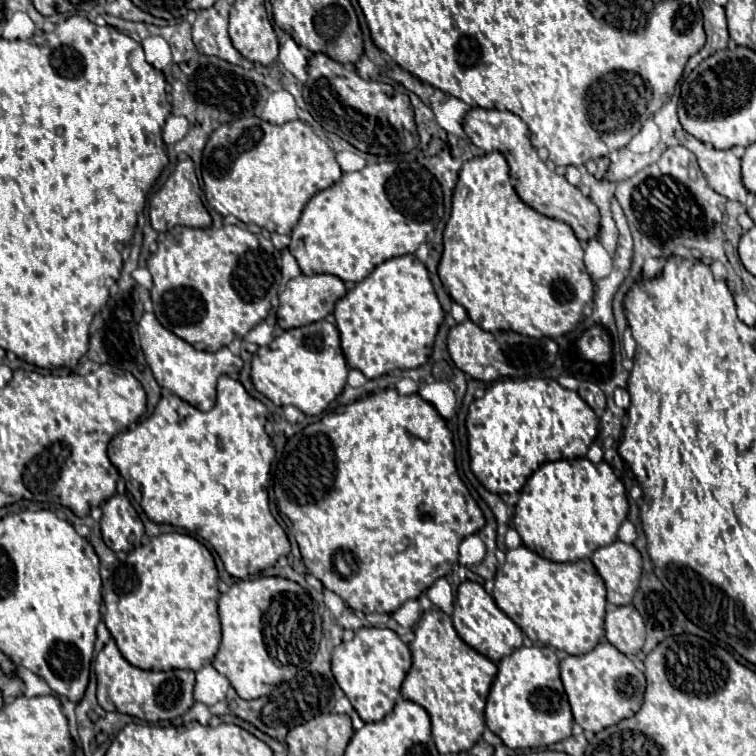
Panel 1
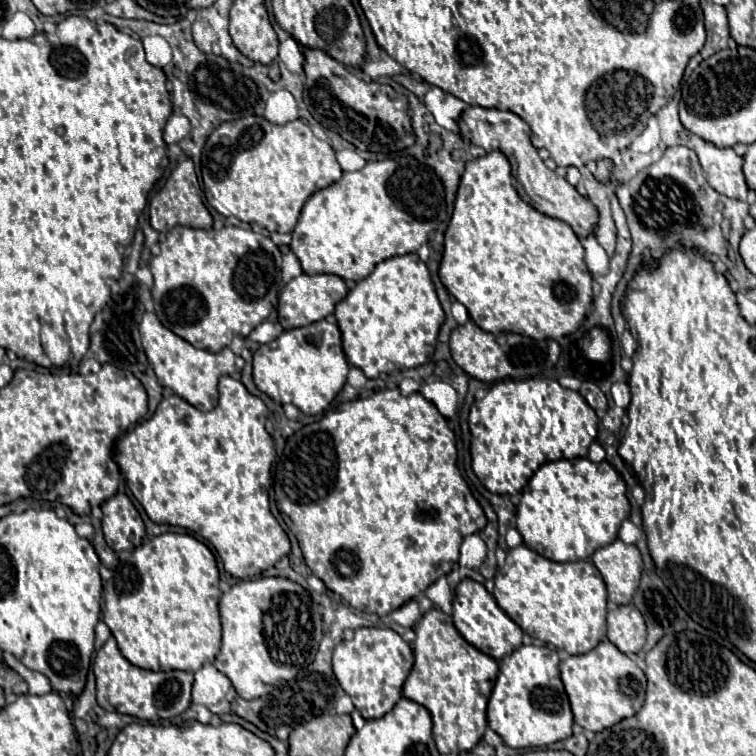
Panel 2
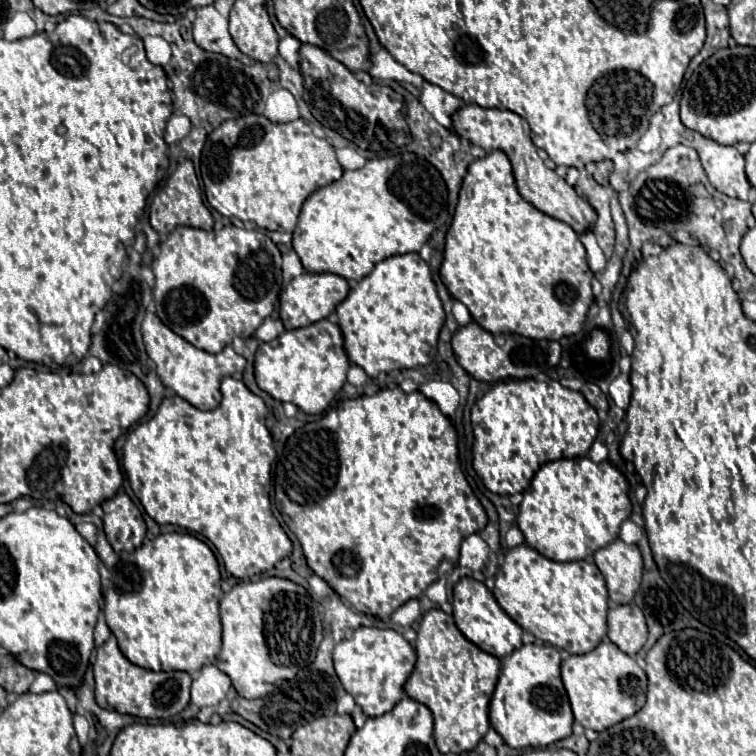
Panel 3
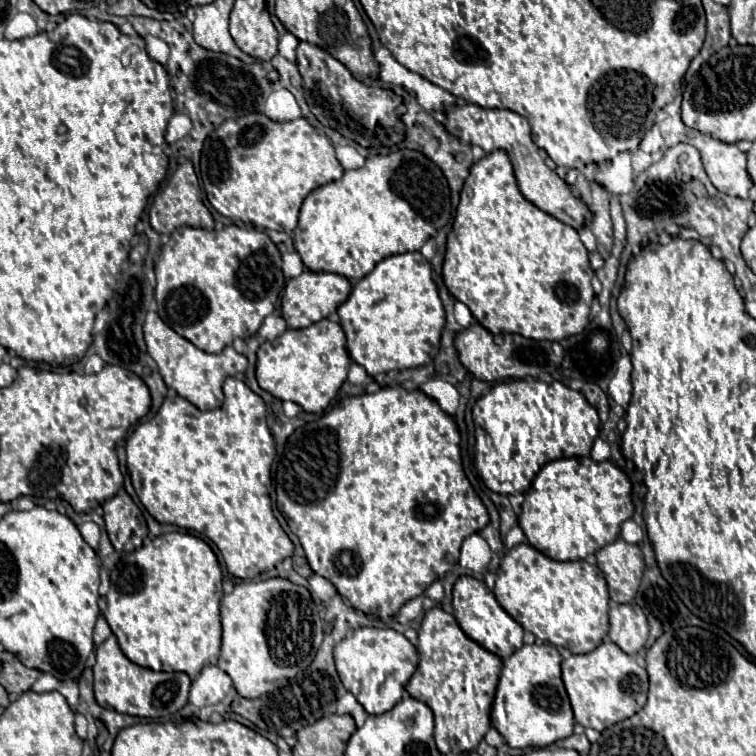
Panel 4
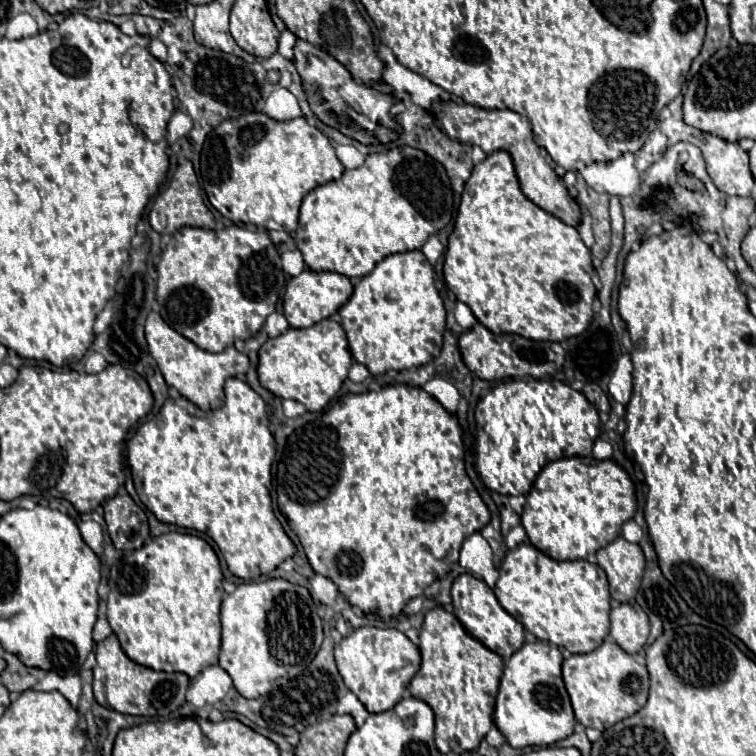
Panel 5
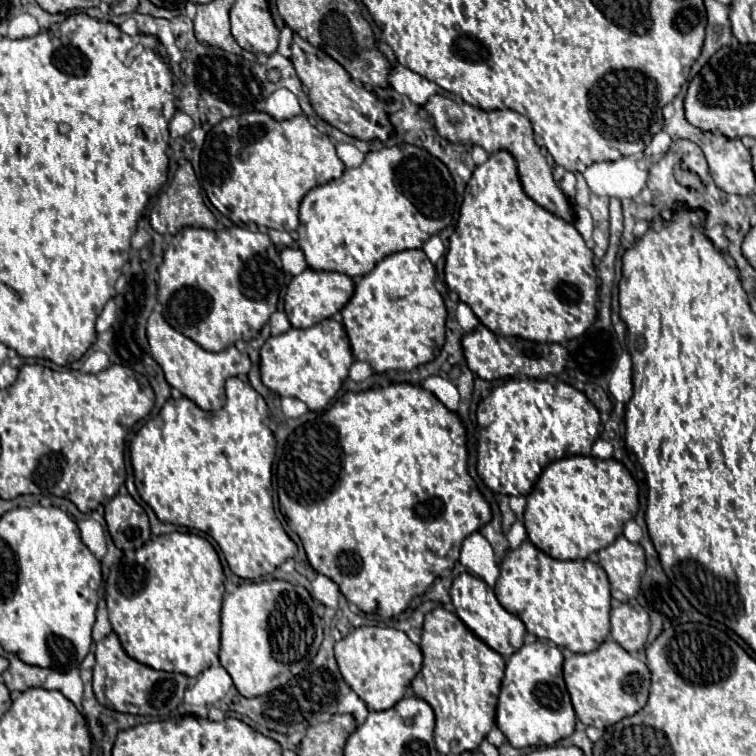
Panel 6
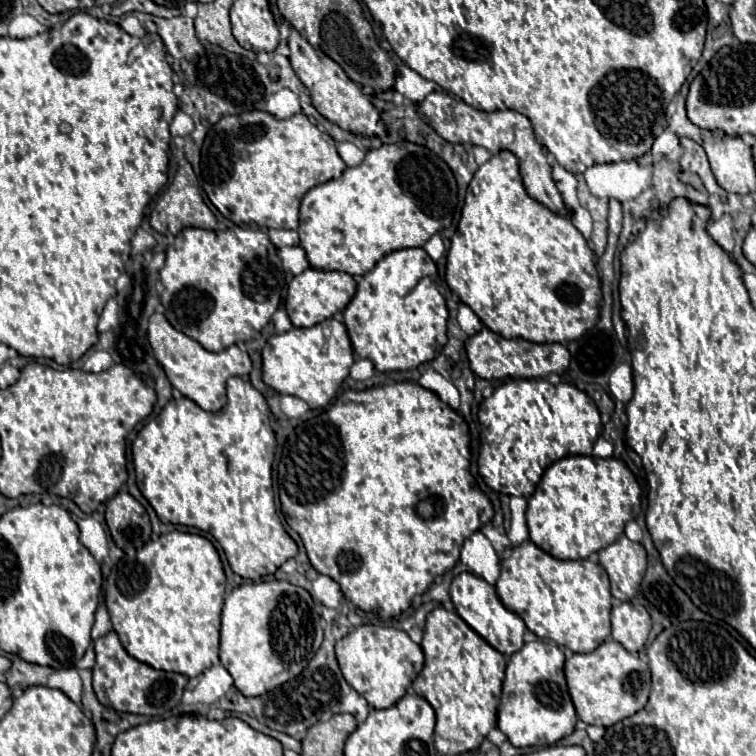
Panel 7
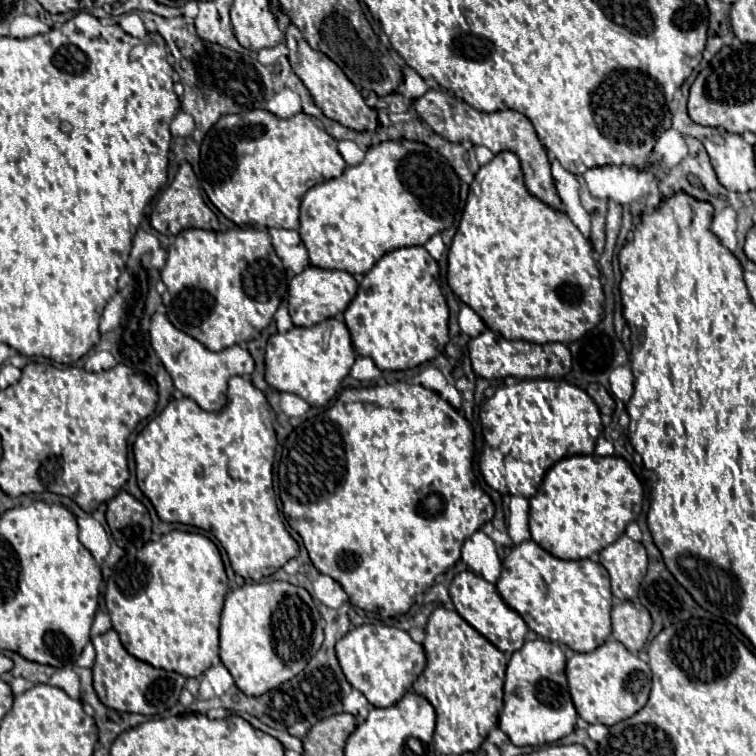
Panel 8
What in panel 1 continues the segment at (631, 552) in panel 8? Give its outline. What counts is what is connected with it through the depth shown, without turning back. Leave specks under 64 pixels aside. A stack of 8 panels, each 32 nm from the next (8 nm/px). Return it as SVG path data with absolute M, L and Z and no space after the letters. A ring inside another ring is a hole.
M616 540L598 548L592 554L592 562L606 584L608 602L616 606L630 604L642 574L642 556L636 546Z

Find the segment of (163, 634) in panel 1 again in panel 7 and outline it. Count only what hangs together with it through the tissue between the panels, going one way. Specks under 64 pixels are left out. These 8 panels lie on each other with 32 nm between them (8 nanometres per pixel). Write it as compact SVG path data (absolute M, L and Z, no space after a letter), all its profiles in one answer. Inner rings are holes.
M190 532L162 534L158 540L150 540L132 556L124 556L110 572L110 620L120 636L122 646L136 660L150 664L152 668L178 672L188 678L198 676L204 668L220 664L218 658L218 634L220 612L226 590L226 574L214 544Z

